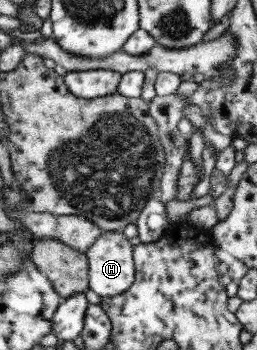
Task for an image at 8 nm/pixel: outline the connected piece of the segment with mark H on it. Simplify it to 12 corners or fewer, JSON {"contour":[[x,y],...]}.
{"contour":[[106,231],[86,252],[90,289],[111,298],[136,281],[134,245]]}

